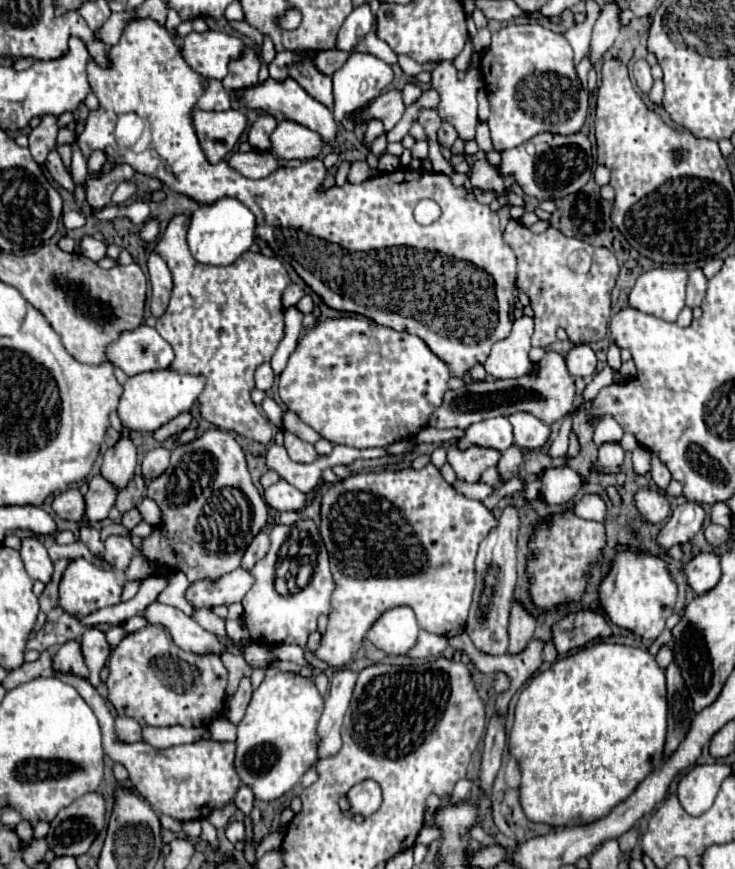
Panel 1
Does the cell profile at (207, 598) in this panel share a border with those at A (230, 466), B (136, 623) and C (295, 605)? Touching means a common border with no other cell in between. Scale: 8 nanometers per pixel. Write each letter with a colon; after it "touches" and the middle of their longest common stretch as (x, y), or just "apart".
A: touches (216, 577)
B: apart
C: touches (250, 587)

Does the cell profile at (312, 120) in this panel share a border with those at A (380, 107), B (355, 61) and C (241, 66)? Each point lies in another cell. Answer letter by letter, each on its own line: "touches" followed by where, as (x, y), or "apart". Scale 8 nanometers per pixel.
A: apart
B: touches (333, 118)
C: touches (244, 88)

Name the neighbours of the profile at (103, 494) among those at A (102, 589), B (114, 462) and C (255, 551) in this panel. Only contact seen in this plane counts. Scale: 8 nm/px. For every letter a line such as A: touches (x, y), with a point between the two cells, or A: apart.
A: apart
B: touches (107, 480)
C: apart

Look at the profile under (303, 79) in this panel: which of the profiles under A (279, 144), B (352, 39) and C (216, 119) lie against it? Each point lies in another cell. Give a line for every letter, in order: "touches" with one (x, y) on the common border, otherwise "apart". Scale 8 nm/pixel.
A: apart
B: apart
C: apart

